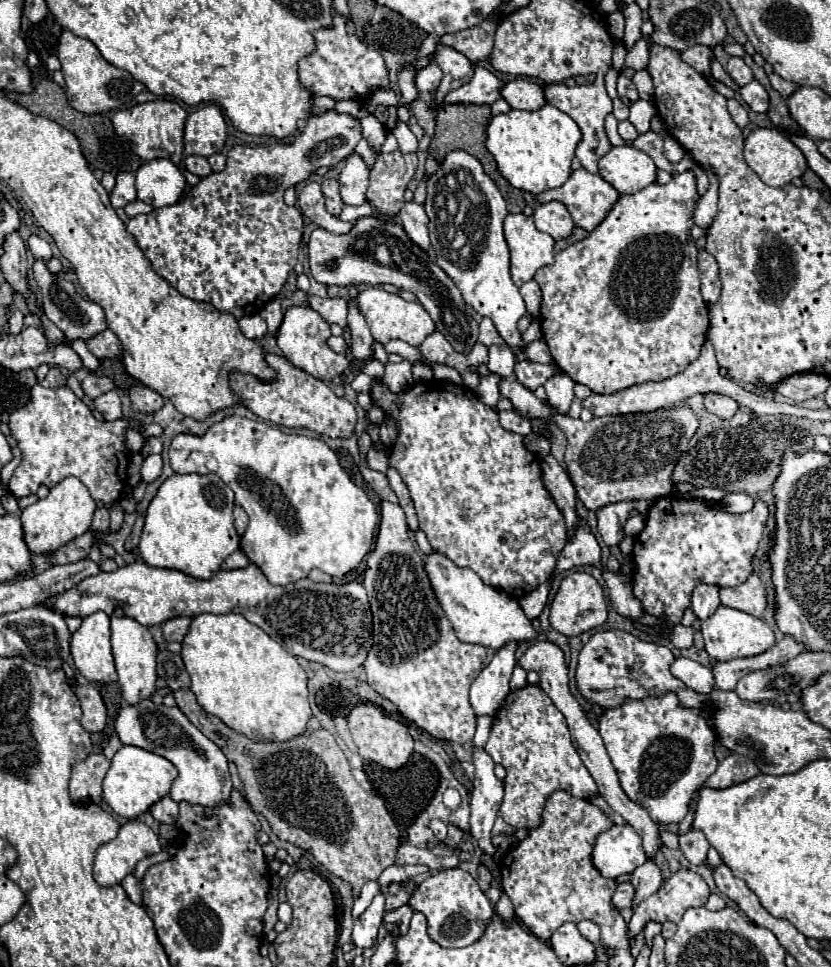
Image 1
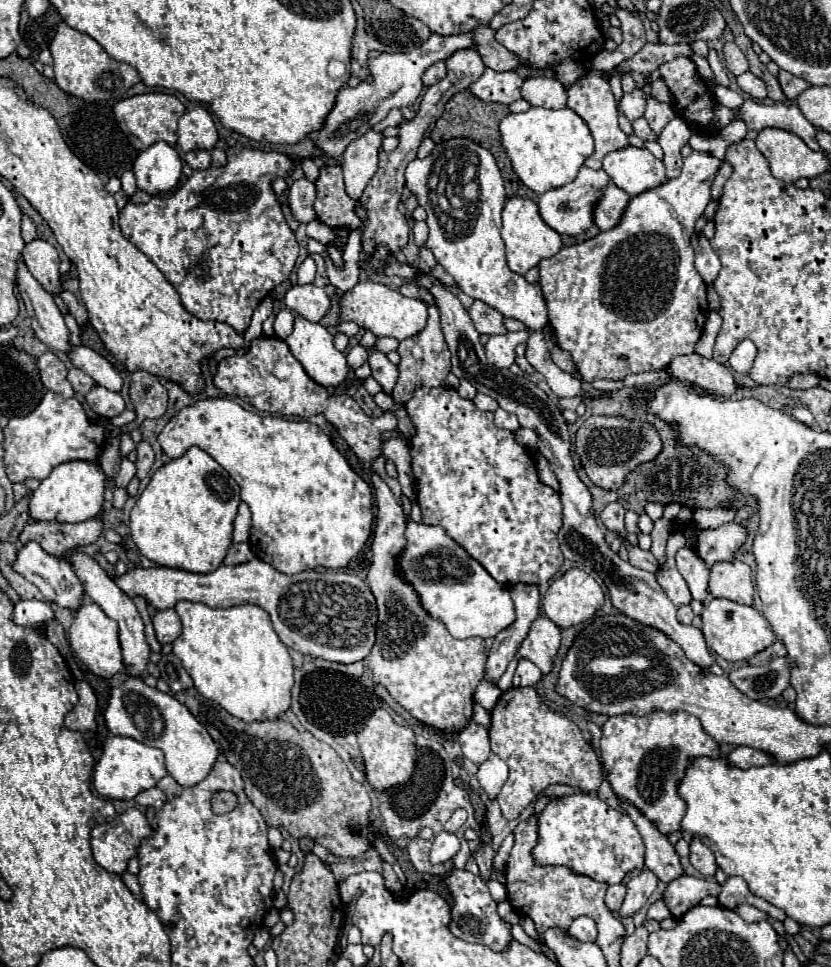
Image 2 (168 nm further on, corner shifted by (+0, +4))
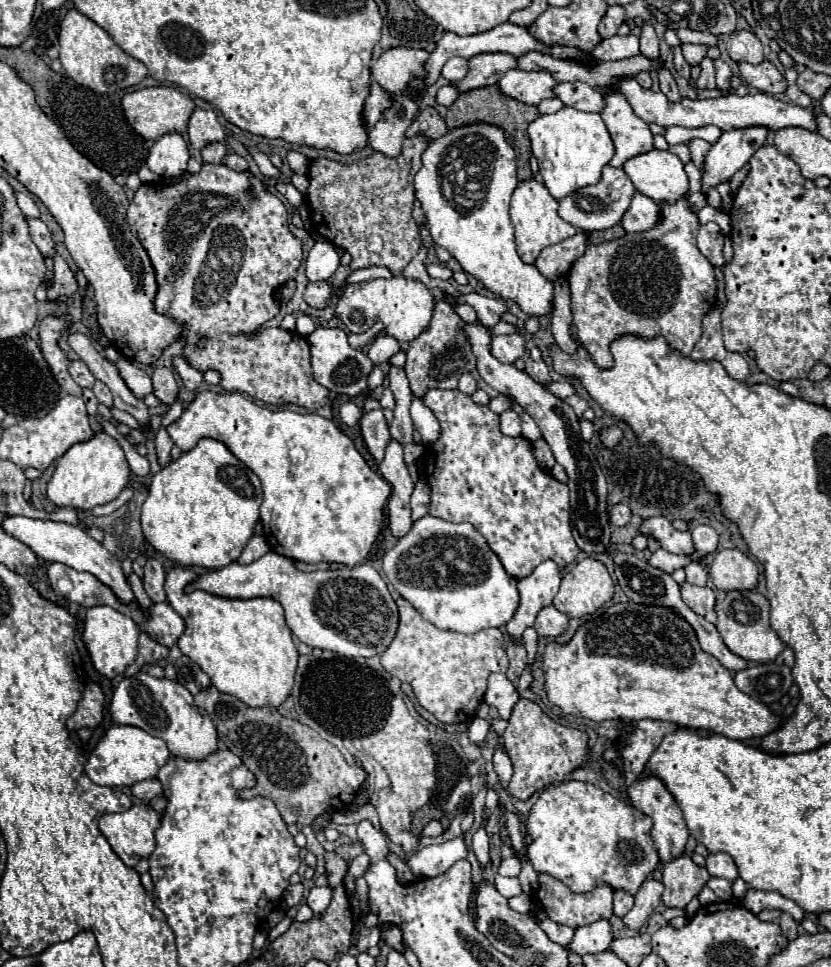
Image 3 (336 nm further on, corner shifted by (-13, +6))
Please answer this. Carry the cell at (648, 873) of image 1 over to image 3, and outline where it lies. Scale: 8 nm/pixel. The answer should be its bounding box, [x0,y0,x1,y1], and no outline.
[623,879,663,929]

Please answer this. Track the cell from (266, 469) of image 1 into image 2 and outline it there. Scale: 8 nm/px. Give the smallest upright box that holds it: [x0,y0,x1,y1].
[158,399,372,575]

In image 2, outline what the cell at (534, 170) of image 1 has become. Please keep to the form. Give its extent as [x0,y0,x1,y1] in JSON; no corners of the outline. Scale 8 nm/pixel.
[500,107,594,195]

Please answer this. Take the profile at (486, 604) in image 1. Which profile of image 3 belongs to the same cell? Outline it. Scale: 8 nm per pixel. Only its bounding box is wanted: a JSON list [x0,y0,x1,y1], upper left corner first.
[383,515,519,633]

